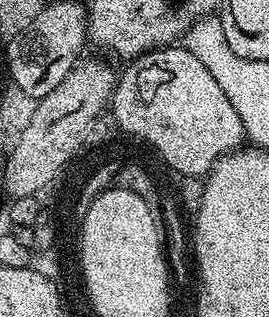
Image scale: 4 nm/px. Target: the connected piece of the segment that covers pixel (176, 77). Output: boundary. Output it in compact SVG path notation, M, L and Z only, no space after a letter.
M170 45L160 48L156 51L148 51L146 55L139 55L136 59L128 64L129 67L124 72L120 72L117 86L113 88L111 96L111 112L113 111L113 119L126 131L129 135L134 135L137 139L142 139L145 143L150 143L155 150L161 154L161 159L173 171L178 171L178 176L208 176L217 160L229 152L238 150L246 142L247 136L243 127L243 121L239 119L239 113L235 111L235 105L231 105L231 101L227 101L227 93L223 93L223 89L219 89L219 81L215 81L215 77L211 77L211 73L207 73L206 67L200 63L183 45Z

